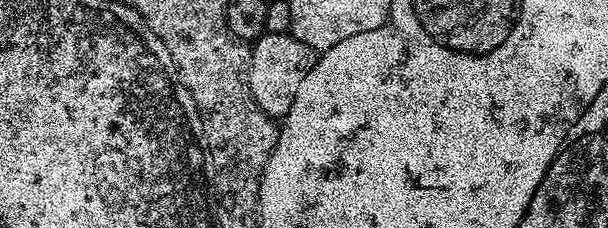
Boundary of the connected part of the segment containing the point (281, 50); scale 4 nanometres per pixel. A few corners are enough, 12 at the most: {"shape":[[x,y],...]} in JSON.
{"shape":[[290,32],[251,46],[253,100],[286,118],[316,51]]}

